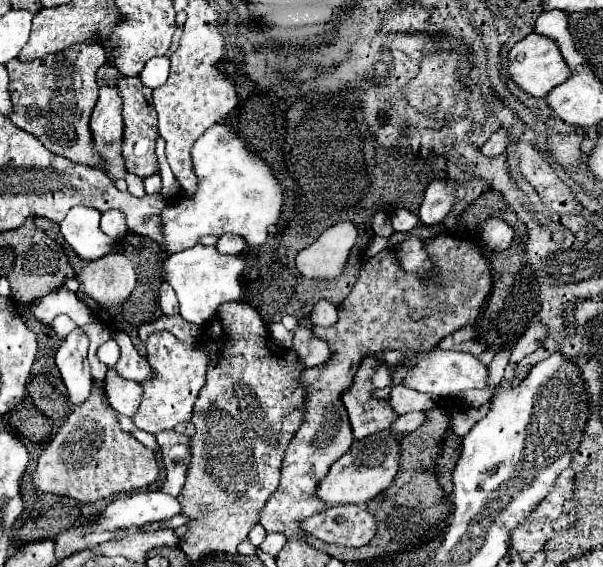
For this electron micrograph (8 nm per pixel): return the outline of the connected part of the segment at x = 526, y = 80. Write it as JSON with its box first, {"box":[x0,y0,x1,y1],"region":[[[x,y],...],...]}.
{"box":[508,32,572,98],"region":[[[536,32],[528,34],[510,50],[508,62],[510,62],[510,76],[518,82],[518,86],[524,92],[528,92],[534,98],[544,98],[552,88],[556,88],[558,84],[564,84],[572,76],[568,64],[562,58],[558,44],[548,36],[542,36]]]}

